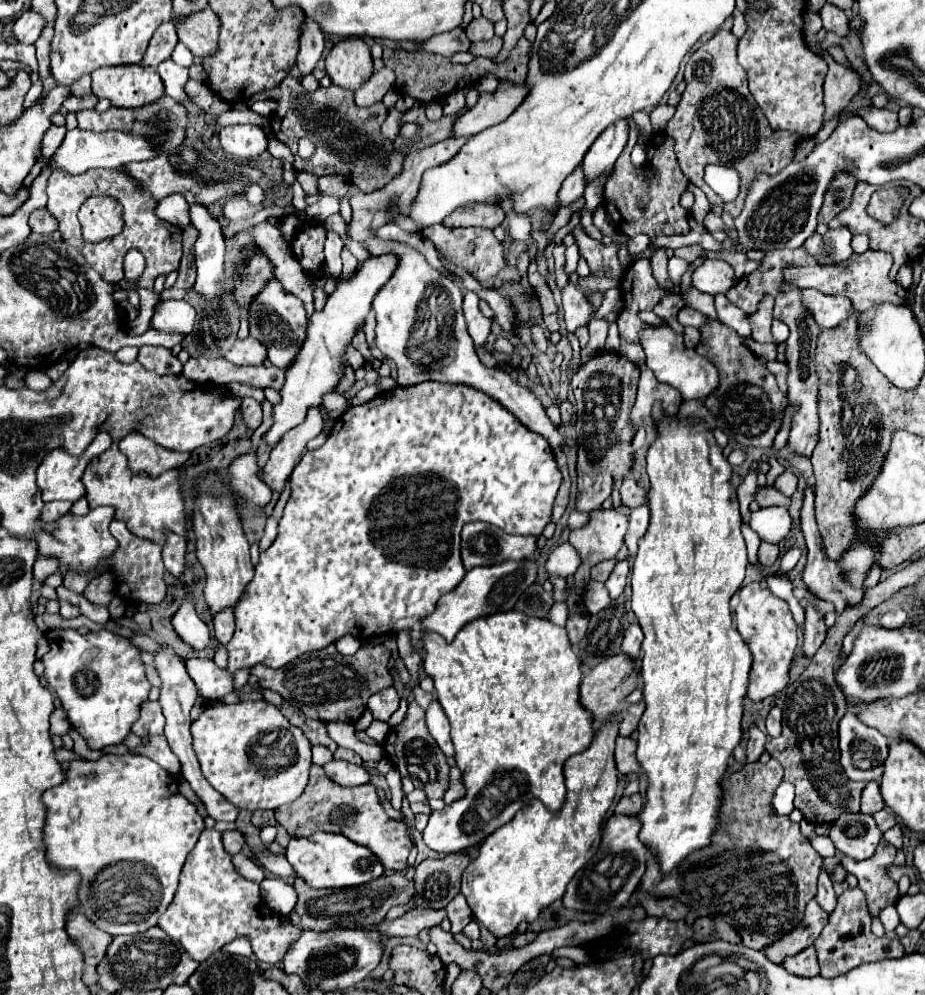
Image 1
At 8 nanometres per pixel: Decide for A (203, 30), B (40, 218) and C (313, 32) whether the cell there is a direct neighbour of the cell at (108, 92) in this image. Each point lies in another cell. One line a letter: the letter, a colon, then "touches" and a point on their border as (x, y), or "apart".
A: apart
B: apart
C: apart

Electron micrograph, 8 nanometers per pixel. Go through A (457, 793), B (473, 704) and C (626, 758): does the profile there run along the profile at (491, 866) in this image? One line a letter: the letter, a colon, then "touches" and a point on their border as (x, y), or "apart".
A: apart
B: touches (539, 799)
C: touches (614, 757)

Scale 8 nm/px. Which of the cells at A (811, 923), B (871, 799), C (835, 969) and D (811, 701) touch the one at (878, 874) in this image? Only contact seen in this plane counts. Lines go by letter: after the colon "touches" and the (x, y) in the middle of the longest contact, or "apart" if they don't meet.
A: apart
B: apart
C: touches (866, 901)
D: apart

